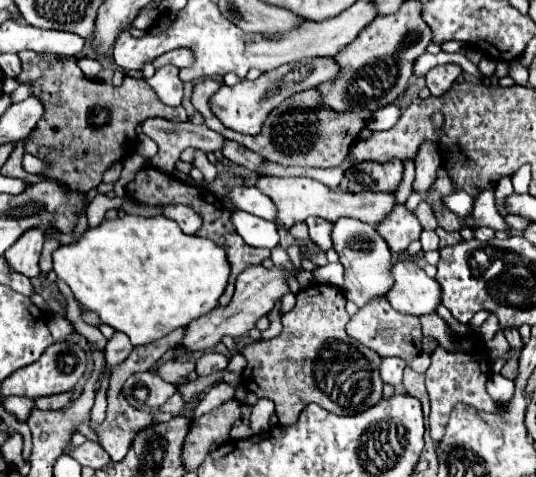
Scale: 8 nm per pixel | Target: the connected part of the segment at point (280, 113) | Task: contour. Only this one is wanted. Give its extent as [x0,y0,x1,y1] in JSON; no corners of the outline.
[191,79,373,169]

